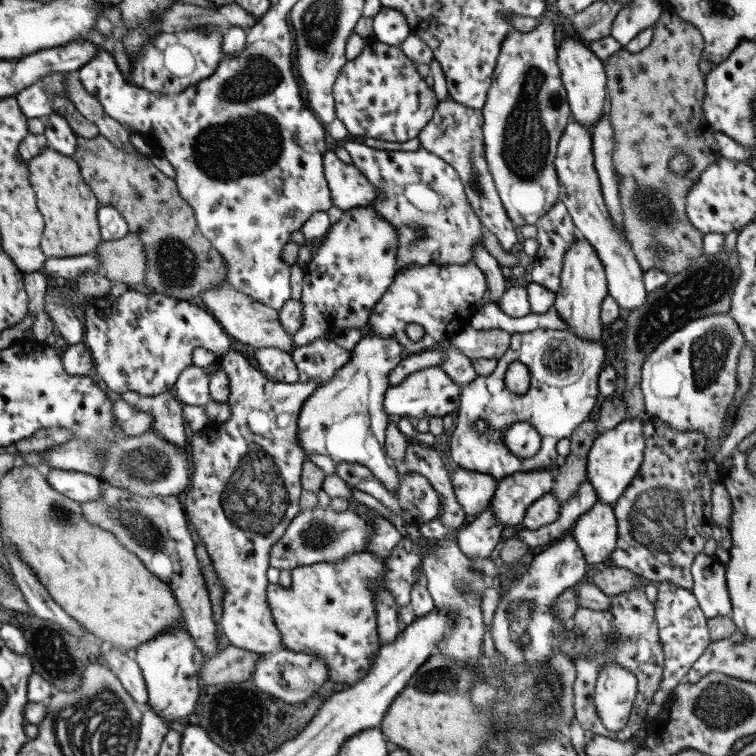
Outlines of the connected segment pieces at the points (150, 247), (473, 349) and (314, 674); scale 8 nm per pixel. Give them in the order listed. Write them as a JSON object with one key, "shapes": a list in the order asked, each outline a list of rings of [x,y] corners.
{"shapes":[[[[99,134],[92,139],[78,137],[76,153],[72,158],[76,160],[81,176],[93,190],[99,205],[110,205],[118,210],[128,223],[129,232],[142,241],[148,261],[144,284],[151,289],[152,293],[188,301],[196,296],[200,297],[207,288],[214,288],[227,279],[228,265],[213,248],[212,243],[201,233],[194,217],[194,210],[180,197],[173,178],[162,174],[152,164],[150,157],[145,156],[142,160],[138,160],[136,156],[132,156],[132,153],[118,150],[105,136]]],[[[466,326],[456,336],[451,337],[449,342],[471,360],[475,358],[498,360],[508,350],[511,334],[500,328],[476,330]]],[[[280,648],[278,651],[263,656],[262,660],[256,661],[256,666],[250,682],[254,682],[255,686],[258,686],[262,692],[270,692],[270,696],[276,696],[287,703],[294,704],[294,702],[302,702],[308,697],[311,697],[313,693],[317,693],[327,687],[328,684],[328,670],[329,666],[322,660],[322,658],[316,658],[312,654],[304,654],[302,652],[287,650]]]]}

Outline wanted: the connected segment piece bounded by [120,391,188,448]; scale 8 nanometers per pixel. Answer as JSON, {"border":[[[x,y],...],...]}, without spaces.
{"border":[[[128,391],[122,393],[120,399],[138,406],[138,411],[150,413],[154,417],[151,428],[168,442],[185,448],[188,436],[184,429],[183,404],[170,391],[158,396],[142,396]]]}

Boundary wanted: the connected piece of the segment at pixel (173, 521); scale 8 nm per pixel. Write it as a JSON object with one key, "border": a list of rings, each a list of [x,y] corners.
{"border":[[[101,481],[101,497],[98,500],[81,502],[84,518],[97,524],[102,530],[114,533],[120,544],[135,554],[145,567],[172,589],[195,646],[205,656],[218,654],[218,631],[220,624],[213,618],[205,578],[196,559],[196,538],[190,529],[183,510],[182,497],[170,495],[146,498]]]}

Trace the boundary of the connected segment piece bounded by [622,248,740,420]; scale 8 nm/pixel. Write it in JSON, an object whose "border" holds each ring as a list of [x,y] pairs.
{"border":[[[724,248],[710,256],[703,253],[687,270],[670,276],[668,283],[658,291],[647,294],[643,306],[632,309],[625,321],[625,359],[626,387],[622,396],[626,401],[626,420],[642,419],[645,414],[645,404],[641,391],[641,370],[648,355],[667,336],[676,332],[697,318],[711,314],[728,313],[731,298],[738,279],[740,279],[739,252],[734,249],[731,253]]]}

